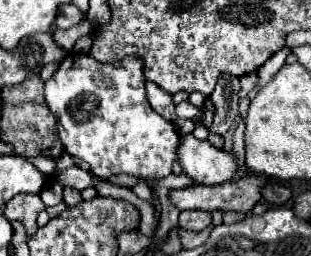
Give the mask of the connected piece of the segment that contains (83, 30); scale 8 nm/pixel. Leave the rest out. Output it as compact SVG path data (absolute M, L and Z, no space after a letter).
M85 20L85 24L79 24L77 28L69 28L69 30L59 30L55 28L53 30L53 40L57 42L57 46L61 46L61 50L65 52L71 52L77 38L83 36L83 34L89 34L91 32L91 24Z

